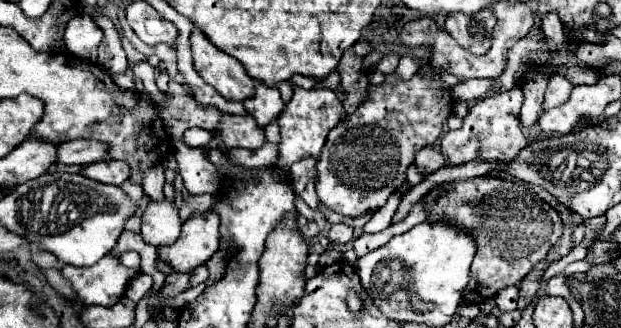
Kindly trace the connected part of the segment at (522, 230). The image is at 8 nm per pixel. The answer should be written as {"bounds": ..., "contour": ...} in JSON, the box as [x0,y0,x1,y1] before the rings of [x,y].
{"bounds":[427,176,563,304],"contour":[[[481,176],[455,182],[447,192],[435,188],[427,194],[427,208],[431,210],[429,220],[457,222],[457,226],[471,232],[477,240],[477,256],[471,264],[471,282],[463,292],[463,298],[473,304],[497,296],[497,292],[509,284],[519,284],[531,266],[543,260],[549,248],[555,246],[563,234],[559,214],[525,186],[527,184],[521,182]]]}

